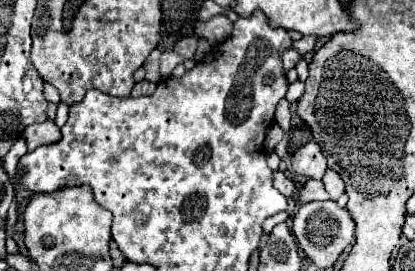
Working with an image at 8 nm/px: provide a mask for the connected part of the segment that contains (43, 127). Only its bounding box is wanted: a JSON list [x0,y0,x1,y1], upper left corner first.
[24,121,60,151]

